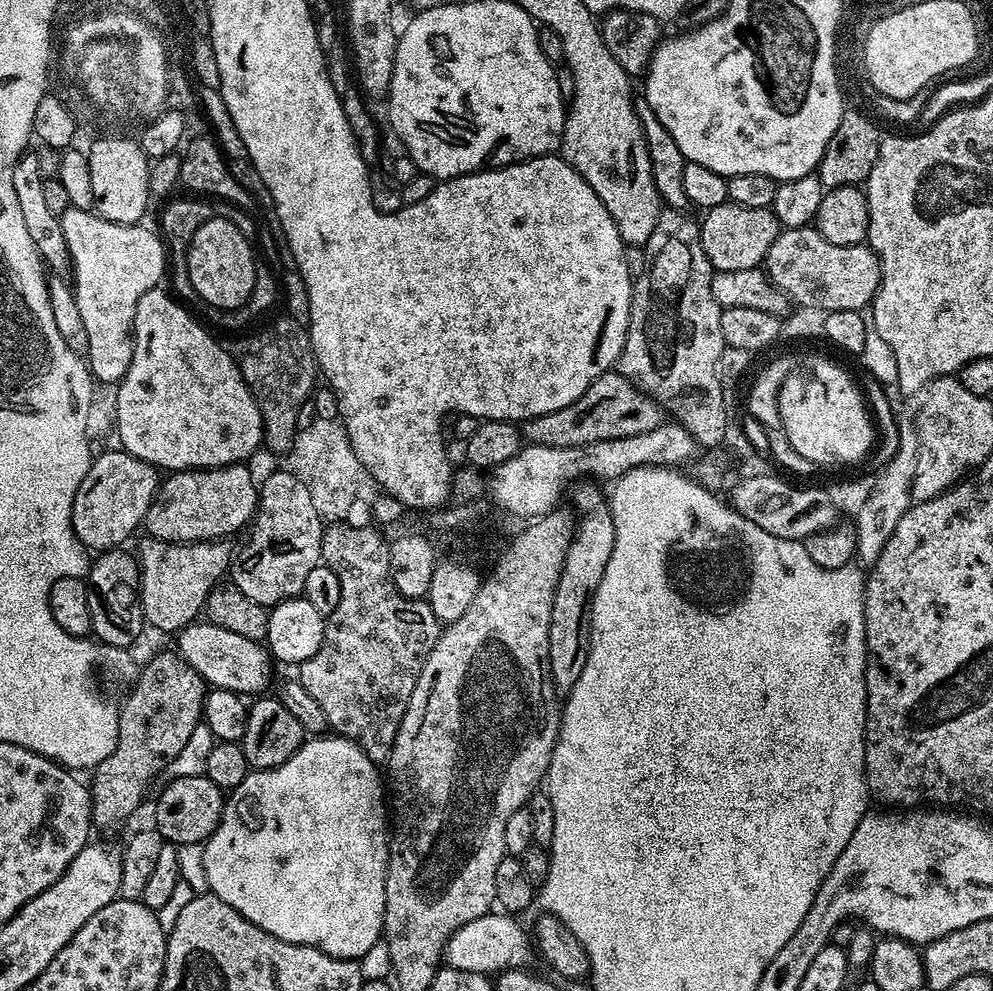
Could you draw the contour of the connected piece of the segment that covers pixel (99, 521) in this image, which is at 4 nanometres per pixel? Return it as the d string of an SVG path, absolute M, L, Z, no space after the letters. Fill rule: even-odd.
M105 450L105 452L93 459L88 468L86 478L78 486L74 494L74 506L72 507L72 529L85 548L99 554L109 550L116 550L120 544L135 528L139 529L144 523L146 514L150 510L152 500L156 497L156 490L162 483L162 476L151 464L134 458L129 452L123 450Z

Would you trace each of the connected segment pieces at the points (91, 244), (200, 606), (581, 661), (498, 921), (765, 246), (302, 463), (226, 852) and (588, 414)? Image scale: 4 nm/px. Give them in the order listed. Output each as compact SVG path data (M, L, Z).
M70 207L60 215L66 250L70 250L70 283L86 325L86 363L93 381L119 385L132 361L132 323L138 298L166 276L166 245L143 223L119 224L87 208Z
M145 535L144 541L134 548L137 564L140 565L140 595L138 603L144 611L145 621L152 624L160 632L179 633L180 629L188 627L197 619L196 616L205 611L206 601L212 589L225 579L234 555L233 549L227 548L227 543L218 540L199 540L197 544L167 544Z
M580 488L576 492L576 504L584 517L578 520L572 533L570 550L564 559L562 574L558 578L558 586L554 594L552 621L550 622L550 670L557 693L567 694L574 690L578 678L582 678L582 666L586 666L586 658L590 650L592 637L592 599L598 590L598 582L602 582L602 574L606 574L606 562L610 562L610 554L614 554L614 522L606 496L596 488Z
M493 910L487 916L474 918L474 922L466 922L448 939L448 945L444 947L443 963L450 968L458 970L470 970L471 972L483 972L485 974L499 974L513 970L523 969L534 960L534 944L524 933L524 928L519 924L517 917L505 914L499 910Z
M729 202L707 209L703 216L704 220L699 221L702 250L706 250L706 258L718 272L760 268L770 246L774 246L774 238L778 238L782 230L771 208L750 210L750 206Z
M316 419L310 426L299 429L292 443L290 459L291 471L296 473L306 490L310 490L314 510L318 510L325 521L359 525L360 516L367 517L371 513L378 485L366 466L358 462L358 454L354 454L343 424Z
M320 734L315 738L305 739L299 750L289 760L282 762L282 766L249 771L247 778L239 786L231 789L218 830L214 830L212 837L205 840L203 845L209 889L215 896L222 898L222 902L234 906L238 914L254 922L254 926L274 934L280 940L321 948L326 954L343 960L359 961L360 957L366 954L366 950L375 948L381 943L390 851L390 808L386 803L386 784L382 779L381 769L353 740L347 740L346 737L335 734Z
M619 370L604 372L578 399L562 410L536 416L522 424L522 436L528 444L545 444L551 448L581 448L594 442L646 434L662 422L662 409L645 392L640 392Z

